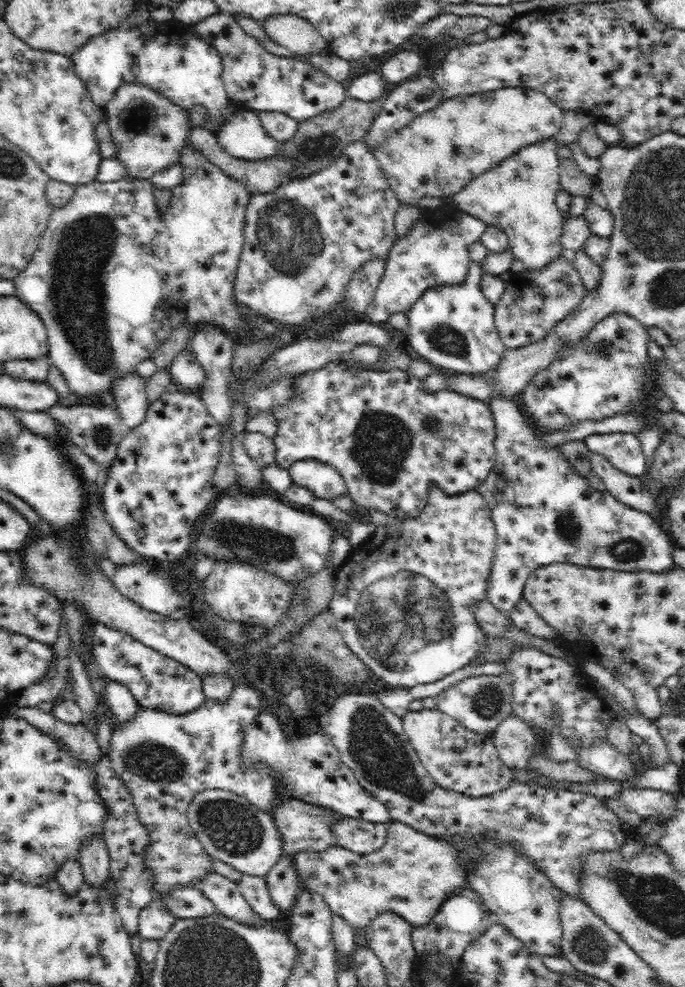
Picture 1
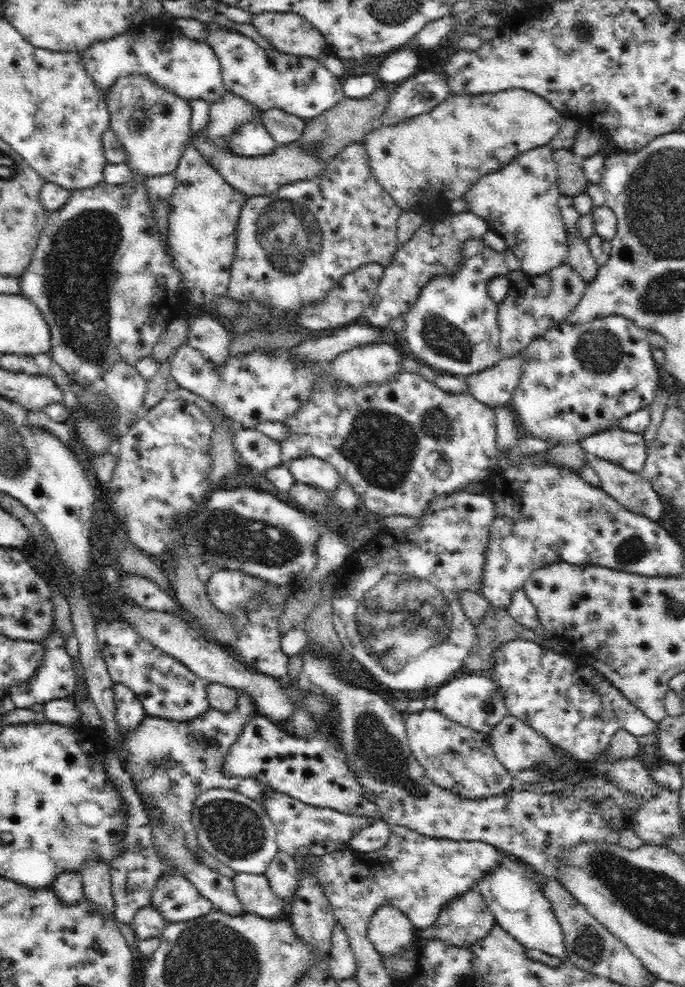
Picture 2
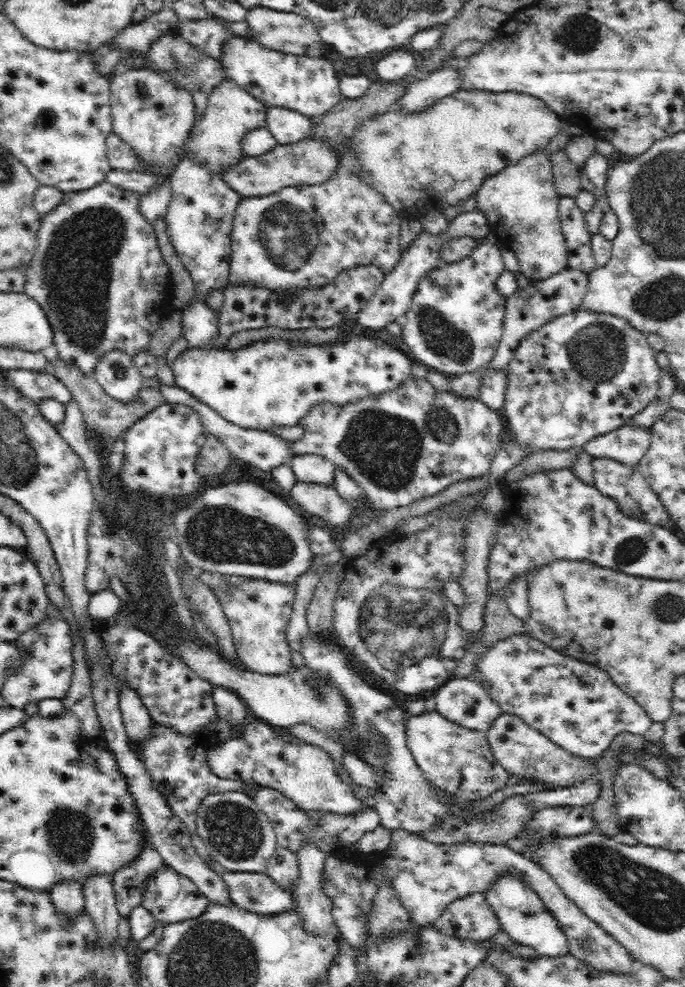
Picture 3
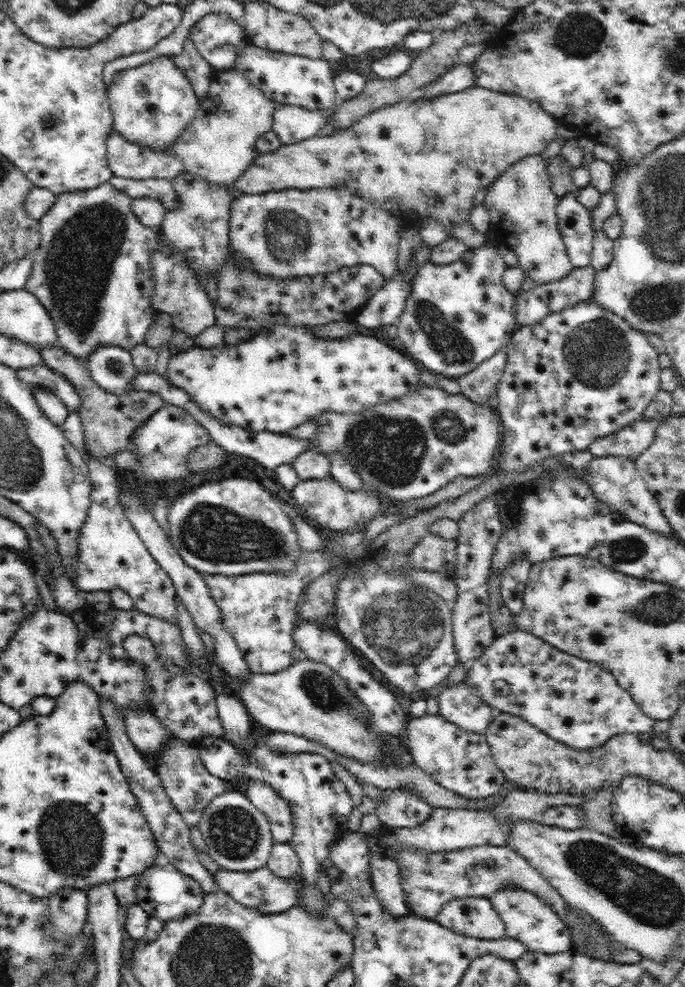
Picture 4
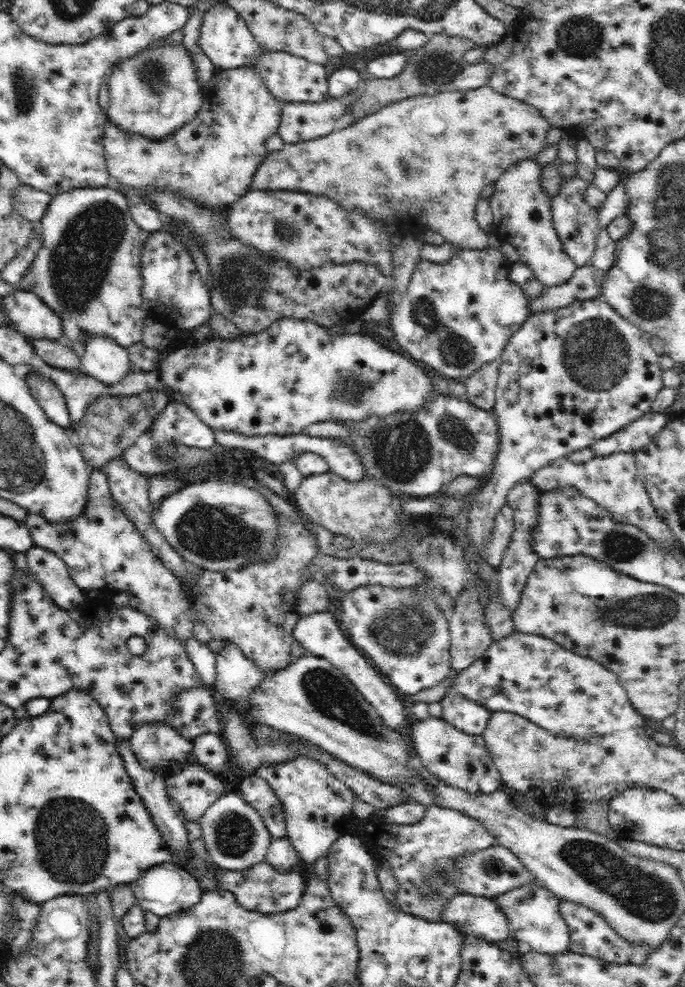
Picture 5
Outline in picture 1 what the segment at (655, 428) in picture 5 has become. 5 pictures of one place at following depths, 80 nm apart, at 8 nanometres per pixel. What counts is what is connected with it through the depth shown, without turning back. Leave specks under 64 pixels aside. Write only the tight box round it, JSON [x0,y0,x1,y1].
[584,432,646,477]

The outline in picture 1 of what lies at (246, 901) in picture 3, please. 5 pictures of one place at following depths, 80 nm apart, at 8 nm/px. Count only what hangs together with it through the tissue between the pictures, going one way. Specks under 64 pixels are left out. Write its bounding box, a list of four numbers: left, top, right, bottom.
[238,875,280,920]

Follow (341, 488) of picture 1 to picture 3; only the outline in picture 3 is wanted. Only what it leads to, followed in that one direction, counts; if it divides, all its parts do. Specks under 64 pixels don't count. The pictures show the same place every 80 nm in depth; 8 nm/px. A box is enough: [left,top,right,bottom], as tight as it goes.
[291,455,336,485]

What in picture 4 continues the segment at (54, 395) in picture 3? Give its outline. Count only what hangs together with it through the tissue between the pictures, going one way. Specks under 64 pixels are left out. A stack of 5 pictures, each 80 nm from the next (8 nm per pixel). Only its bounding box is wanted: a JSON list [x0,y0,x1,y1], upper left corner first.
[16,362,80,412]

